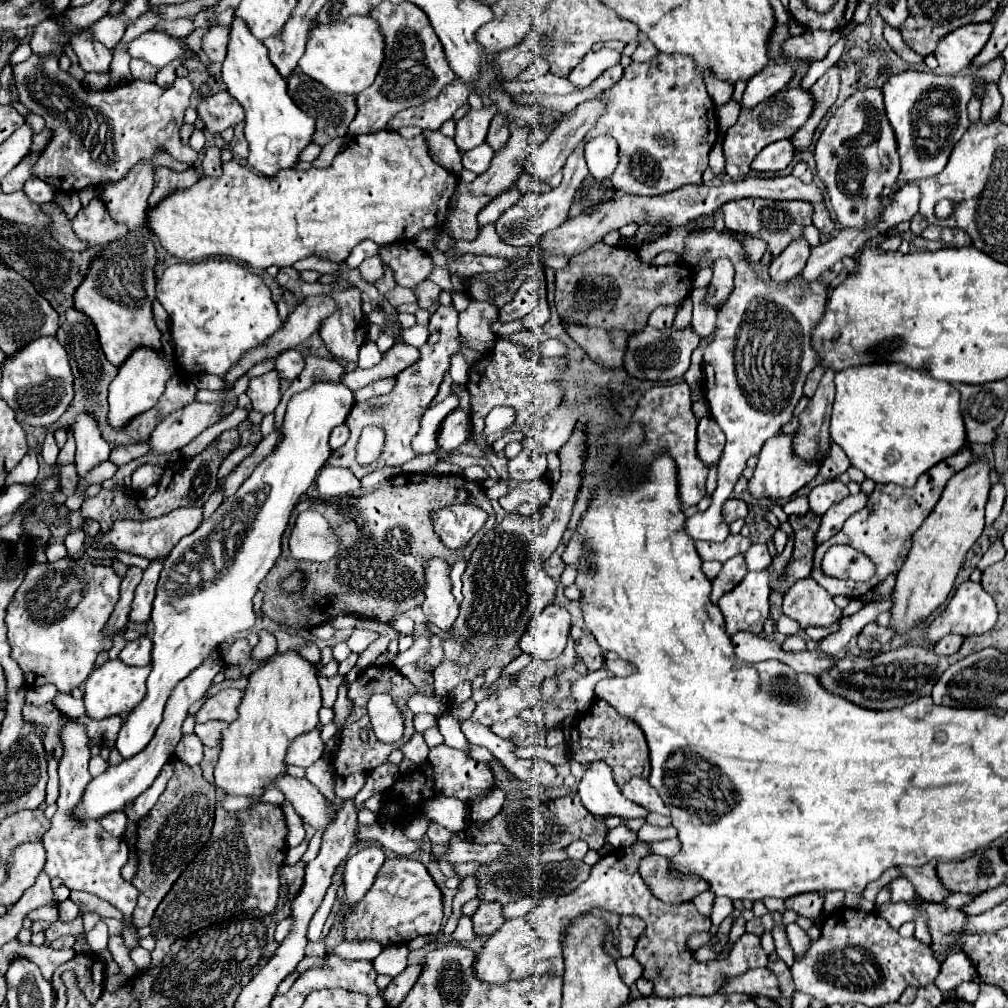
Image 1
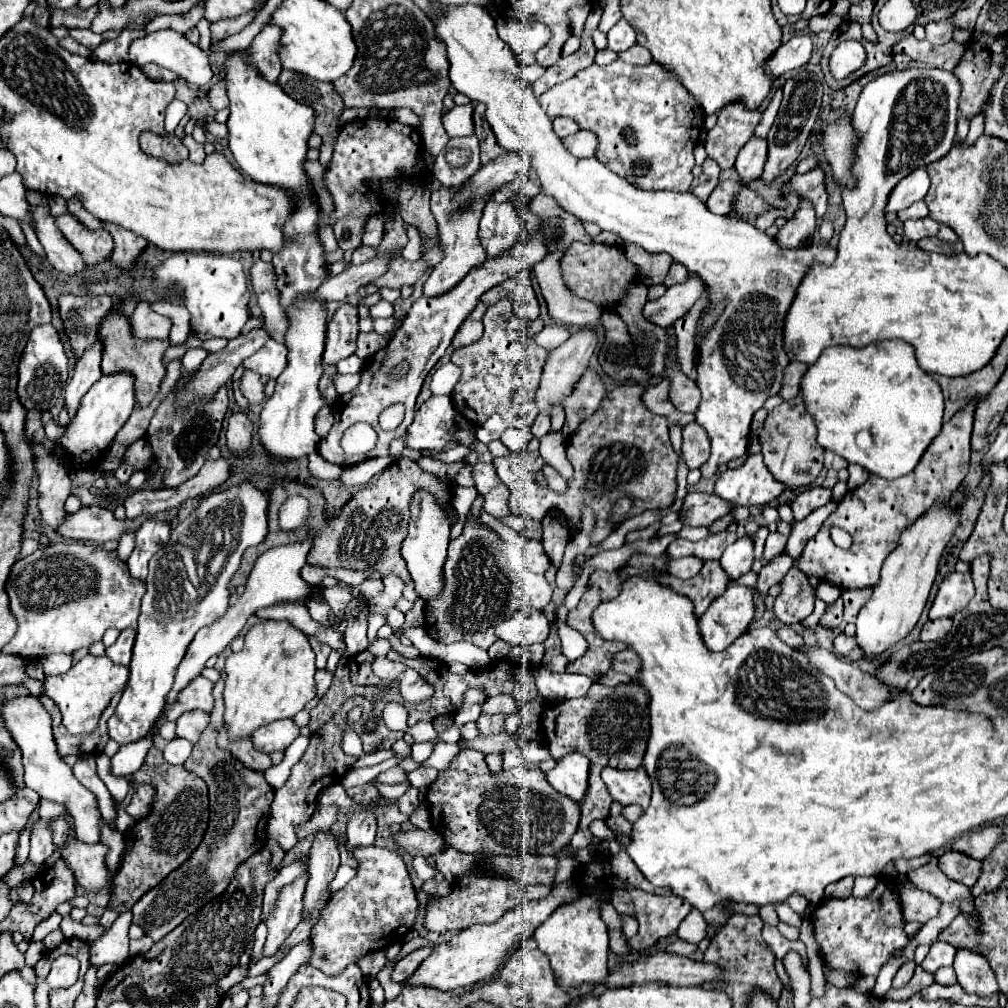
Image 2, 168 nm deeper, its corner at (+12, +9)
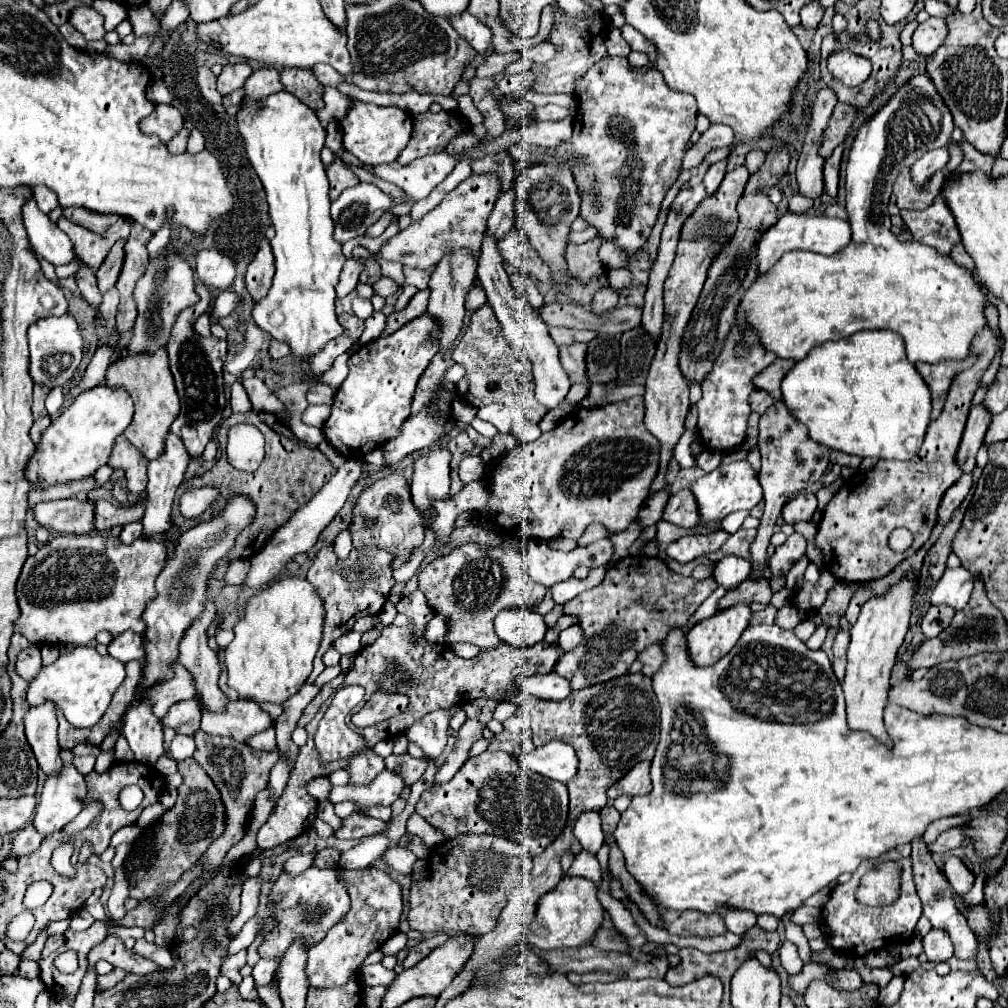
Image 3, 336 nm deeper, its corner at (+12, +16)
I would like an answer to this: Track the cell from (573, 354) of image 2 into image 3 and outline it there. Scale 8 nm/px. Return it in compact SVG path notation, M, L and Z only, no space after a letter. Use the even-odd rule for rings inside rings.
M605 286L601 288L595 296L593 296L593 302L591 302L591 310L595 314L603 314L603 312L609 312L617 306L617 300L619 300L619 292L613 290L611 286Z

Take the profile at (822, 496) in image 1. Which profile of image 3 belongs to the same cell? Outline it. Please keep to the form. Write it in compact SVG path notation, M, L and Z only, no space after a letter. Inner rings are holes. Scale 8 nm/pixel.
M803 492L803 494L797 494L793 496L785 506L783 506L783 520L787 524L795 524L795 522L809 522L813 520L813 514L817 510L817 500L815 500L815 494L809 494L809 492Z

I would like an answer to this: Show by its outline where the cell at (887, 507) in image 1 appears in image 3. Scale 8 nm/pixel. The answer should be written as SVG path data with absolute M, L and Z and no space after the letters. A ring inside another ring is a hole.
M985 324L983 330L975 334L973 344L969 348L969 354L975 354L977 362L971 368L953 376L945 408L941 416L929 424L923 446L917 456L909 462L879 460L873 470L857 472L849 480L845 480L839 492L831 498L819 522L815 542L823 552L825 568L829 568L829 572L833 572L833 576L837 576L841 582L863 584L883 578L901 560L913 556L927 542L937 522L937 508L945 490L953 486L963 474L955 462L957 444L961 442L973 394L997 350L999 338L989 328L989 324ZM897 526L905 526L913 532L913 544L903 554L895 554L887 546L887 538Z

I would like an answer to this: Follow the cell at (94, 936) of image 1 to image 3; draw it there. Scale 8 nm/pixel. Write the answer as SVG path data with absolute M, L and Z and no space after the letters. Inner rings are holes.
M81 909L71 916L70 928L83 931L88 929L93 922L95 922L94 918L85 909Z

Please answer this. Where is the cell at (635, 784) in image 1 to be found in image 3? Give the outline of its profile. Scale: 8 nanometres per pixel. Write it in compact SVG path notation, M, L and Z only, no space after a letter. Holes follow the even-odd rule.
M639 762L635 764L619 782L615 782L609 790L607 796L611 800L629 794L629 796L645 796L651 792L651 778L649 778L649 768L651 762Z

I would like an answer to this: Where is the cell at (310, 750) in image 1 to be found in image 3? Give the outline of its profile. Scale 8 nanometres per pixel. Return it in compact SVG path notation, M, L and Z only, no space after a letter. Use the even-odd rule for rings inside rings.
M197 698L197 702L201 706L201 730L207 734L229 736L237 742L243 742L249 736L273 726L269 714L263 712L259 704L251 704L247 700L229 702L223 712L209 710L201 698Z

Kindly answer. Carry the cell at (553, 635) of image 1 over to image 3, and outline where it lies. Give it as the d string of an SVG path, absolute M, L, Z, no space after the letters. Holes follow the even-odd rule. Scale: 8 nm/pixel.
M511 608L495 616L497 636L501 642L515 648L527 648L541 642L545 630L547 624L543 622L543 616L533 608Z

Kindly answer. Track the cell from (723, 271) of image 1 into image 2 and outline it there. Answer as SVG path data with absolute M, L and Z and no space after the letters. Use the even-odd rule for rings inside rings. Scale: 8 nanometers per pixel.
M691 273L685 279L685 283L669 287L665 295L659 297L657 301L647 301L643 315L651 323L667 327L675 323L679 317L685 317L703 293L705 293L705 281L697 273Z

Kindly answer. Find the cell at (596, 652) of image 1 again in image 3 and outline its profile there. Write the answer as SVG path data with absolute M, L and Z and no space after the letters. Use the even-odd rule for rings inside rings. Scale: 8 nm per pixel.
M627 556L623 560L619 560L617 564L613 564L603 582L591 590L581 592L579 596L575 596L571 602L567 602L565 606L573 606L575 614L581 620L581 630L583 630L583 642L565 652L557 664L553 666L553 672L567 678L571 684L571 692L587 688L587 686L595 686L595 684L603 684L609 682L613 678L619 678L623 674L629 672L629 666L635 662L635 658L651 644L659 644L665 640L665 636L675 628L675 626L683 626L693 612L703 604L703 600L707 596L713 594L713 590L717 588L713 578L705 578L705 580L691 580L691 594L681 596L679 594L679 574L671 572L665 562L661 558L649 558L649 556Z

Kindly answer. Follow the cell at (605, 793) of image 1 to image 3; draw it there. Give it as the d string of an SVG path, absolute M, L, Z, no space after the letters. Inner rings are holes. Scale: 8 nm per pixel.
M551 740L533 752L519 754L517 762L519 766L525 764L529 770L563 784L577 774L577 754L573 752L573 746L563 740Z

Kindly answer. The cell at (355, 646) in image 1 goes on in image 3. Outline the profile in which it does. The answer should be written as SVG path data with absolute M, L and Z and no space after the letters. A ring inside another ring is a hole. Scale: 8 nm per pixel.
M329 666L329 668L325 668L319 676L317 676L317 680L315 680L315 684L321 688L323 684L327 684L329 680L333 680L333 678L337 678L341 674L341 668L339 666Z

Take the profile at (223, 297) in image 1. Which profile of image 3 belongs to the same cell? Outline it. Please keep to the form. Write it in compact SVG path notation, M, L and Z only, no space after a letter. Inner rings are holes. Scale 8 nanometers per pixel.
M201 250L197 254L197 276L209 288L225 290L235 278L235 264L221 252Z

